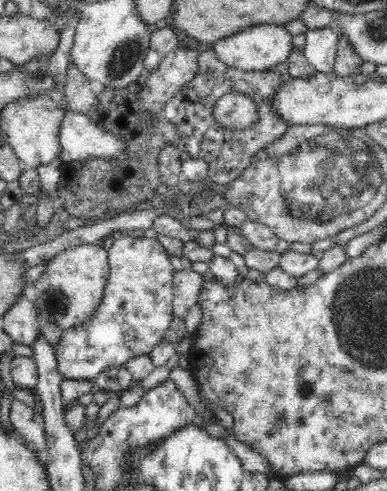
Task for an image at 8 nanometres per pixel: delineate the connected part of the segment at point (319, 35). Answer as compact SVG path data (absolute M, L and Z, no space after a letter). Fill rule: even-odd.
M332 26L307 29L302 53L317 72L333 72L338 32Z

